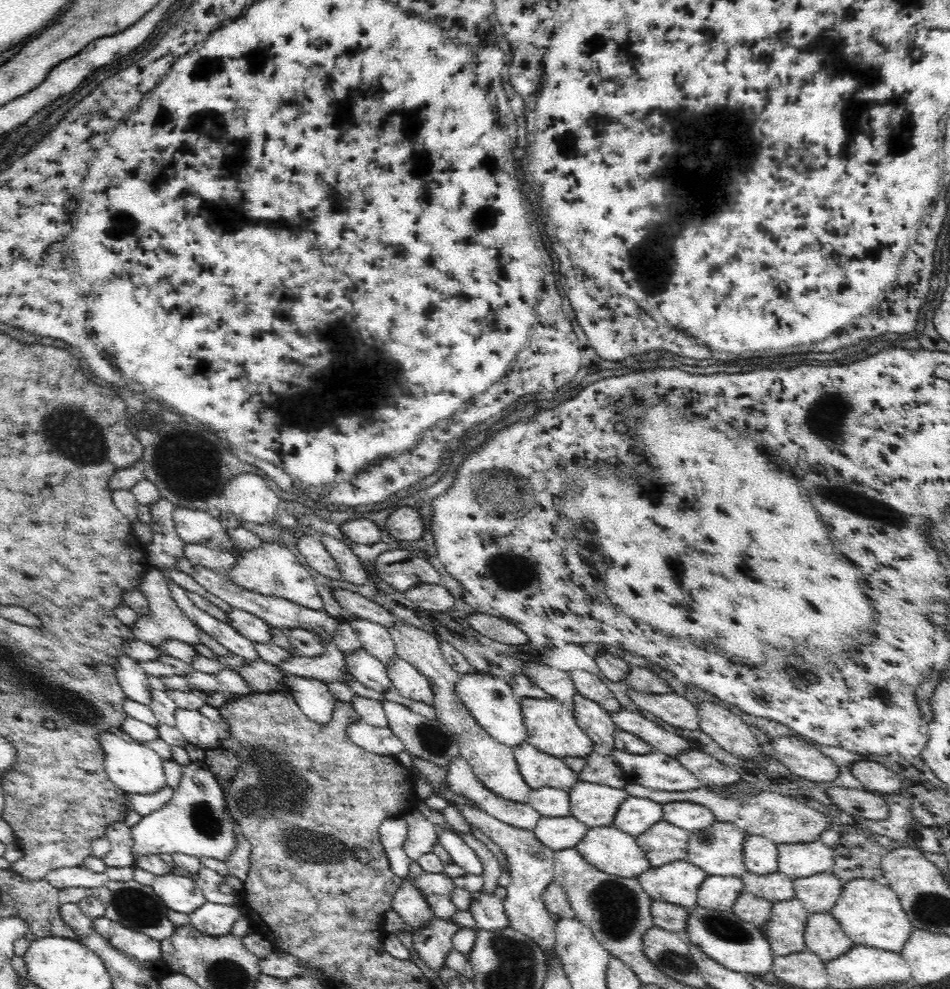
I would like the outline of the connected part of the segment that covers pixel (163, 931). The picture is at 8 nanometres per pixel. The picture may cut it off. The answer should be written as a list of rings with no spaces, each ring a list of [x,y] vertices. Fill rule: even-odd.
[[[108,879],[108,882],[98,886],[98,888],[70,887],[58,889],[57,895],[61,904],[79,904],[84,897],[94,897],[104,905],[106,918],[126,926],[126,928],[134,929],[134,932],[148,935],[153,940],[162,941],[170,938],[176,928],[169,919],[168,911],[170,908],[165,904],[165,901],[154,892],[150,885],[144,886],[134,879],[126,882]]]

